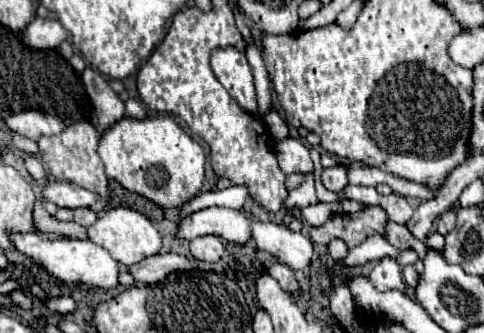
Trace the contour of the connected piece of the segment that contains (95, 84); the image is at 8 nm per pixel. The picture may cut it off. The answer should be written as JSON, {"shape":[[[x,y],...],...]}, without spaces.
{"shape":[[[87,66],[83,70],[83,74],[81,74],[81,80],[85,84],[85,92],[89,94],[93,106],[95,106],[95,112],[97,112],[97,118],[99,118],[99,124],[97,124],[99,132],[103,132],[105,128],[113,126],[117,120],[121,120],[125,116],[123,102],[111,90],[111,86],[99,74],[99,70]]]}

